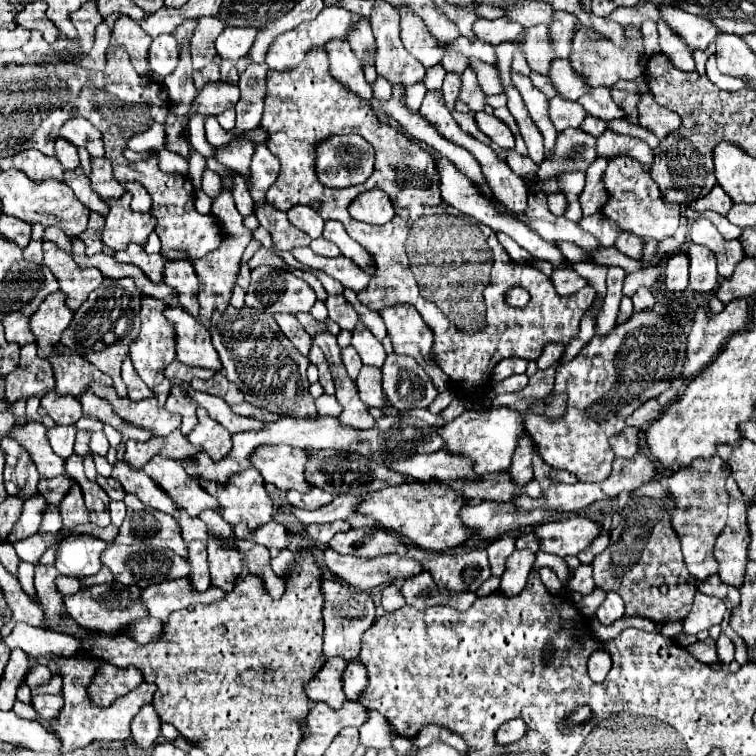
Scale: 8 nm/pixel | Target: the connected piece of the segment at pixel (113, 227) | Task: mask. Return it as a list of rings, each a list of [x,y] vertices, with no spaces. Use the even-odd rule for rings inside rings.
[[[125,193],[121,199],[109,199],[107,201],[109,203],[109,215],[105,217],[107,223],[105,223],[105,229],[103,229],[103,237],[101,239],[113,251],[121,251],[129,243],[145,245],[147,243],[147,237],[155,229],[155,217],[151,213],[135,213],[135,211],[131,211],[129,201],[131,201],[131,193]]]

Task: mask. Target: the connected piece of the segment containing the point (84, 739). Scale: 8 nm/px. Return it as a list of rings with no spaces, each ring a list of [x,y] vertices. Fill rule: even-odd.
[[[71,655],[71,657],[59,657],[57,659],[57,667],[59,673],[63,677],[63,699],[65,705],[61,709],[61,713],[49,721],[49,729],[59,737],[61,741],[61,749],[63,753],[67,751],[75,751],[79,747],[87,747],[93,741],[125,741],[131,735],[131,719],[135,717],[135,713],[141,709],[141,705],[149,703],[153,699],[155,693],[155,685],[153,683],[141,683],[139,687],[135,687],[131,693],[115,699],[109,707],[97,707],[95,703],[89,701],[87,697],[87,683],[93,681],[93,675],[97,671],[97,667],[103,663],[103,659],[93,657],[93,655]]]

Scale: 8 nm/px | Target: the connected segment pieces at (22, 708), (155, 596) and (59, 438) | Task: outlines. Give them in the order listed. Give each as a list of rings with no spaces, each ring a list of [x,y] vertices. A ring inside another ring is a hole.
[[[15,701],[13,711],[15,711],[19,717],[25,717],[25,719],[37,719],[37,713],[35,713],[33,705],[29,705],[29,703],[19,703],[19,701]]]
[[[171,579],[153,583],[141,591],[141,597],[147,613],[163,623],[173,611],[189,609],[191,605],[201,603],[201,593],[197,593],[191,587],[189,579]]]
[[[75,425],[49,429],[49,441],[51,441],[51,447],[55,449],[55,453],[59,453],[61,457],[69,457],[73,453],[75,433],[77,433]]]

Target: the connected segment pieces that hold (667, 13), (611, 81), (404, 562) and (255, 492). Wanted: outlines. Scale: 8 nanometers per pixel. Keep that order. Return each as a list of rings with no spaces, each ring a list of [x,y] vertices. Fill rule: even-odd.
[[[661,5],[661,19],[691,47],[705,51],[711,41],[719,35],[717,27],[699,15],[691,15],[673,5]]]
[[[577,29],[575,37],[573,37],[573,51],[571,51],[571,65],[573,69],[587,79],[589,85],[593,87],[611,87],[615,85],[619,79],[635,79],[639,75],[643,75],[639,59],[643,57],[643,45],[639,41],[635,41],[635,45],[625,45],[625,47],[615,47],[615,45],[597,45],[597,41],[593,41],[593,33],[587,29]]]
[[[333,549],[325,551],[325,565],[345,583],[357,589],[375,589],[399,579],[409,579],[423,571],[421,561],[401,555],[361,559],[353,555],[339,555]]]
[[[251,467],[231,477],[229,483],[201,483],[221,505],[223,519],[229,525],[247,521],[249,529],[257,529],[271,521],[273,501],[265,489],[261,473]]]

